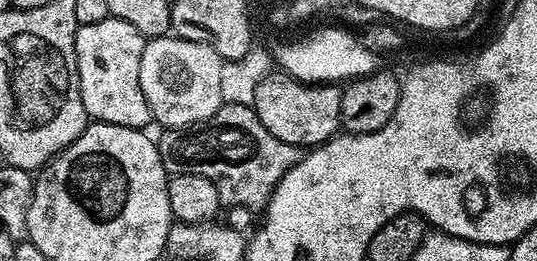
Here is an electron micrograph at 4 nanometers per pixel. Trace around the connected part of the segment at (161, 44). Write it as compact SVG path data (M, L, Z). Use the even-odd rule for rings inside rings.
M166 34L146 39L143 58L139 62L139 86L147 98L149 115L161 123L162 129L185 128L188 124L203 122L215 114L222 106L219 80L223 59L212 43L204 44L201 40L184 40L181 34Z

